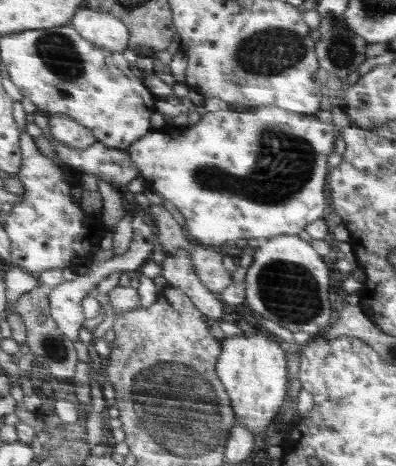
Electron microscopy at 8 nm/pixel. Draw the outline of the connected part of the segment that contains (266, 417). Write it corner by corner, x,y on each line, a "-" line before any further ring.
260,331
243,332
239,336
224,338
216,374
231,397
236,423
245,425
251,435
257,438
257,433
263,433
277,419
287,397
285,351
279,347
279,342
271,341

